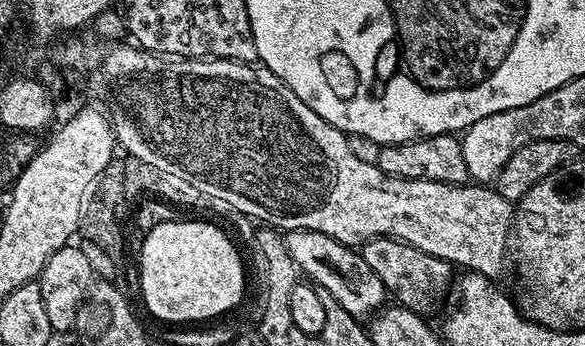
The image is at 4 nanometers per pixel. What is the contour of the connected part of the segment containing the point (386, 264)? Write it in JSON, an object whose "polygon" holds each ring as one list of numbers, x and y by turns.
{"polygon":[[371,239,367,243,360,244,359,250,363,261,379,273,379,281,383,281,386,292,393,295,398,304,418,313,426,313,432,307,440,305,449,286,454,286,455,268,453,264,443,261,439,257,431,257,431,253,423,253,415,249,410,243,403,243,400,239]]}

